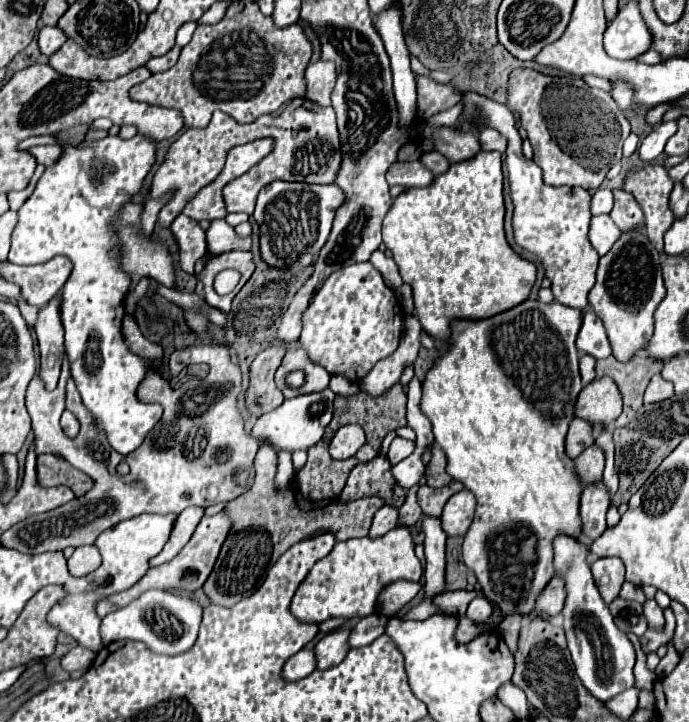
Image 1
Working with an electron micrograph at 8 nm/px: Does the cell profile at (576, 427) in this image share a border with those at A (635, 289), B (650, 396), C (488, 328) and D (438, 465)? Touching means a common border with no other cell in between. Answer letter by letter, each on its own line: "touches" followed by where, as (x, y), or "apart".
A: apart
B: apart
C: touches (564, 440)
D: apart

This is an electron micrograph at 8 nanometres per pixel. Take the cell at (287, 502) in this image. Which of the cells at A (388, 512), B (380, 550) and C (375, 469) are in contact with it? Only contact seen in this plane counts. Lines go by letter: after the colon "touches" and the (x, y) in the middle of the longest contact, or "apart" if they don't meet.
A: touches (372, 519)
B: touches (351, 538)
C: touches (363, 497)

